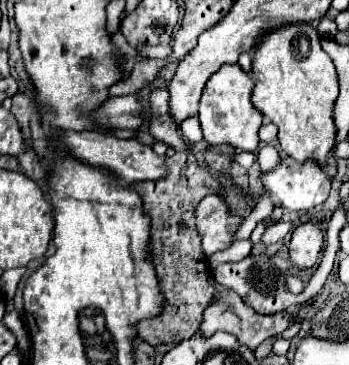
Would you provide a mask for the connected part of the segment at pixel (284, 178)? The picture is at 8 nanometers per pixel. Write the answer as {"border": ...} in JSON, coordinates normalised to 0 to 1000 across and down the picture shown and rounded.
{"border":[[[802,425],[797,452],[774,468],[751,468],[745,490],[751,490],[751,507],[774,523],[774,534],[797,556],[808,556],[808,567],[819,567],[825,578],[883,578],[894,567],[923,562],[940,545],[946,501],[951,501],[940,468],[923,452],[911,452],[905,441],[877,436],[877,441],[854,447],[848,436],[837,436],[825,425]]]}

